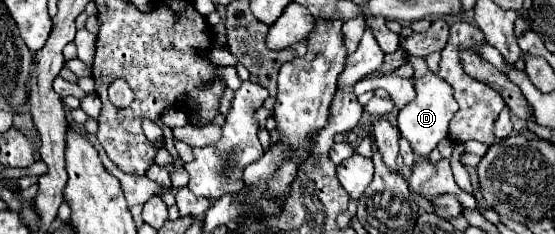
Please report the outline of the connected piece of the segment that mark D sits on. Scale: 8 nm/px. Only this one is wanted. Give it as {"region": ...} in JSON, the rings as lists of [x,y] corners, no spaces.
{"region":[[[428,71],[424,77],[416,77],[414,79],[414,89],[416,89],[414,101],[404,105],[398,113],[398,129],[400,129],[402,137],[408,139],[408,143],[412,145],[416,155],[428,157],[428,153],[444,137],[448,137],[448,125],[450,125],[450,119],[454,117],[458,105],[456,105],[452,87],[442,77],[438,77],[436,73]]]}

